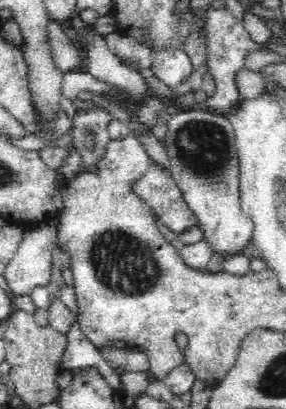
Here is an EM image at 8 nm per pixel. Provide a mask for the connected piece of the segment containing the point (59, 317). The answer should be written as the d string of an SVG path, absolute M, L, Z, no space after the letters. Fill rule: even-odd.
M57 246L55 266L53 266L53 282L51 282L51 286L49 286L49 292L51 292L51 296L53 296L53 298L51 298L53 306L51 306L51 310L47 310L47 312L49 312L49 324L51 324L51 328L55 328L55 330L57 330L59 334L63 334L63 336L69 336L69 334L71 334L71 328L73 328L73 322L75 322L75 316L73 316L73 312L71 312L67 306L63 306L63 304L59 302L59 298L57 298L59 284L63 282L61 270L59 270L61 262L65 262L65 264L69 266L69 264L71 264L71 258L69 258L69 254L67 254L63 248Z

